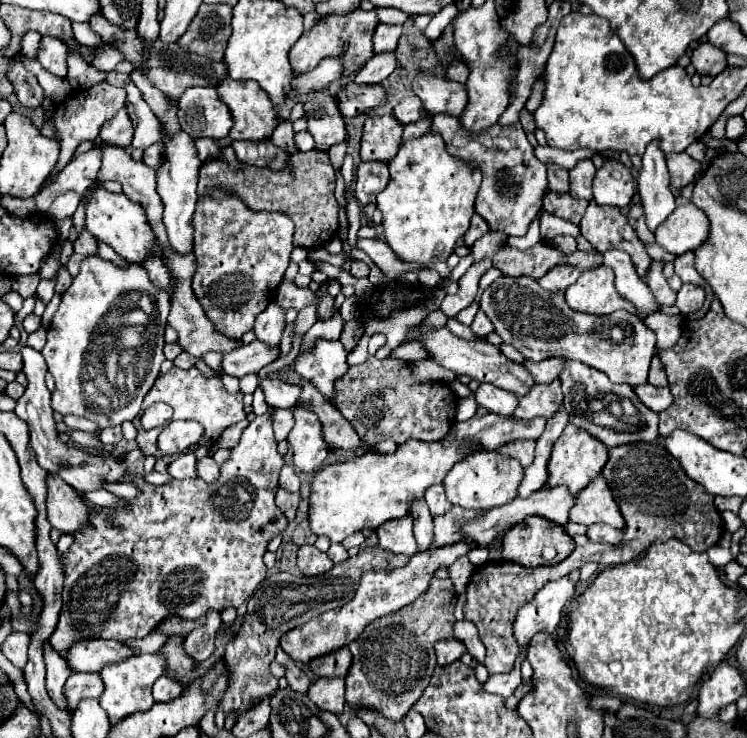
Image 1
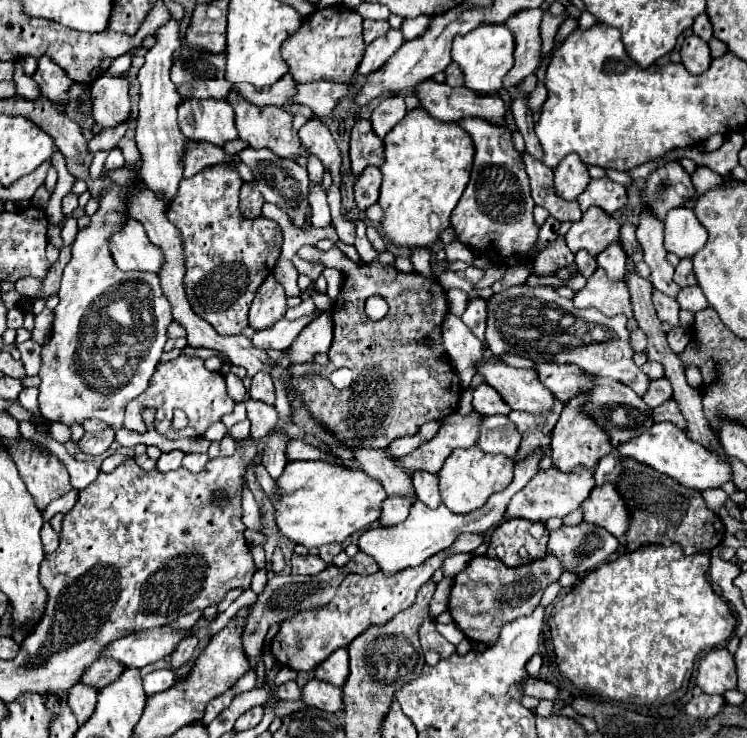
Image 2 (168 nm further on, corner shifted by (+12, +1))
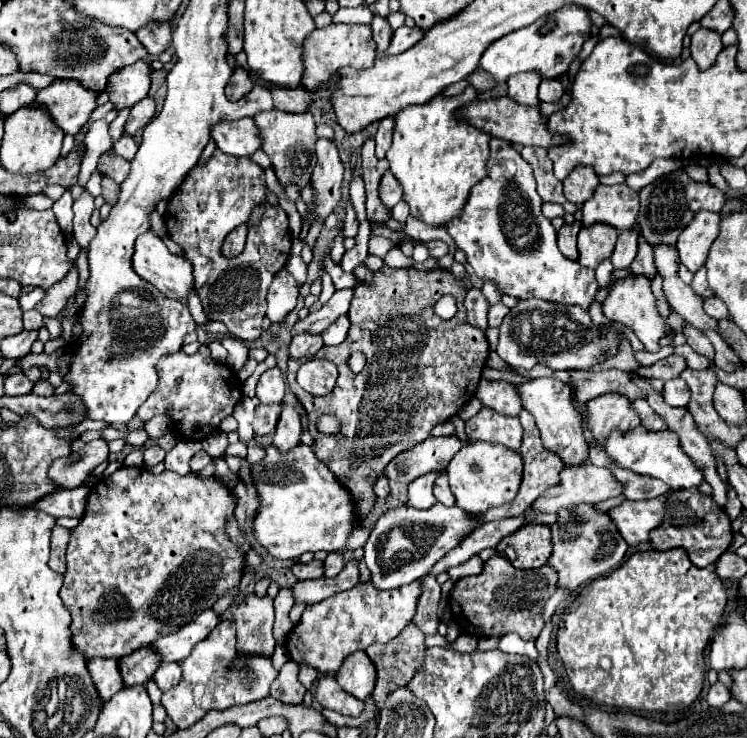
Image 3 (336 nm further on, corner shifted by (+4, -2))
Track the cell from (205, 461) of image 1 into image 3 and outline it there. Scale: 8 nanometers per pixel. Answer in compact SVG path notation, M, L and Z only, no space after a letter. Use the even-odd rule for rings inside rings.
M198 451L198 453L190 459L190 469L192 469L194 473L198 473L198 471L204 469L210 461L212 461L212 457L210 457L206 451Z

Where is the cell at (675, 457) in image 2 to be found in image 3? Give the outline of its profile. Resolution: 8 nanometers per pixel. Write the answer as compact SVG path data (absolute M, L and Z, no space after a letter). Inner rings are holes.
M636 427L634 431L620 433L612 431L606 439L604 451L624 469L630 469L638 475L648 475L662 479L670 489L688 489L698 487L704 481L704 471L694 465L694 461L682 451L678 435L670 429L666 431L648 431L644 427Z

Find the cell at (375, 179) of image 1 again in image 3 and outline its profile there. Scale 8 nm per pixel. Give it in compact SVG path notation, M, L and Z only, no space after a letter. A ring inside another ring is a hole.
M386 171L386 173L382 175L378 193L380 193L380 201L382 201L382 205L388 207L388 209L392 209L392 207L402 199L400 183L396 183L396 179L394 179L394 175L392 175L390 171Z

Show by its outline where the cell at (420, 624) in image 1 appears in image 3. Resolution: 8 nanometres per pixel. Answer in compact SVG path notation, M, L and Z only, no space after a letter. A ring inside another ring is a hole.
M408 623L396 639L392 639L384 645L372 645L372 647L366 649L366 655L372 659L372 663L376 667L376 687L374 687L370 697L372 697L372 703L376 705L378 713L384 707L384 701L386 701L388 693L406 685L408 679L412 679L412 675L416 671L420 671L420 667L424 667L424 653L426 653L424 633L414 623Z

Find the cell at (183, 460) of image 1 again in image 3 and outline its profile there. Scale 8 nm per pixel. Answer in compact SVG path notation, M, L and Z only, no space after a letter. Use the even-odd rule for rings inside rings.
M178 441L174 445L172 451L166 453L166 459L164 459L164 465L166 469L174 471L174 473L180 473L180 475L186 475L190 473L190 459L194 453L198 453L202 449L200 441Z

